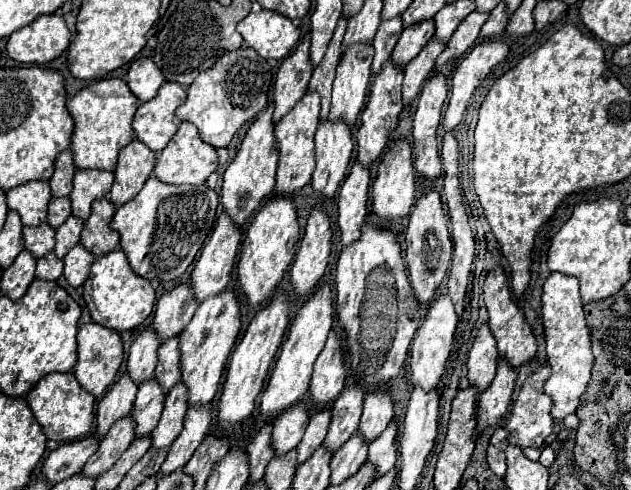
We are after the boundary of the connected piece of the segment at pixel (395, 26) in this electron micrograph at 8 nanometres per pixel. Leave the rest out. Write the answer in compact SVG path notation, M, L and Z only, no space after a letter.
M392 17L390 21L382 21L380 27L378 27L378 33L374 37L374 49L376 49L376 55L374 55L374 61L372 61L372 73L380 73L384 61L392 55L394 51L394 45L402 33L404 25L402 25L402 17Z

